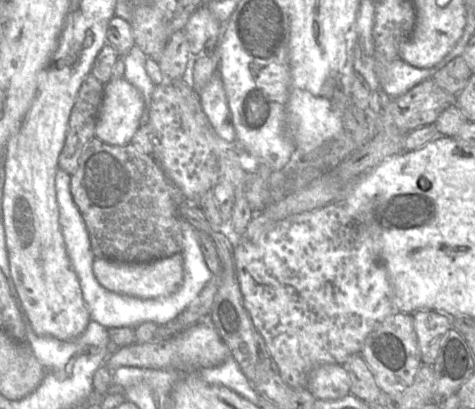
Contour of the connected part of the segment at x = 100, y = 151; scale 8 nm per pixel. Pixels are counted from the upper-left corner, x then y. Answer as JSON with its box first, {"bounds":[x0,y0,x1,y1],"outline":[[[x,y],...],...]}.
{"bounds":[70,137,182,263],"outline":[[[93,137],[84,148],[77,170],[71,175],[70,190],[86,224],[95,257],[136,263],[182,253],[180,217],[167,176],[152,155],[141,152],[133,144],[110,145]]]}

